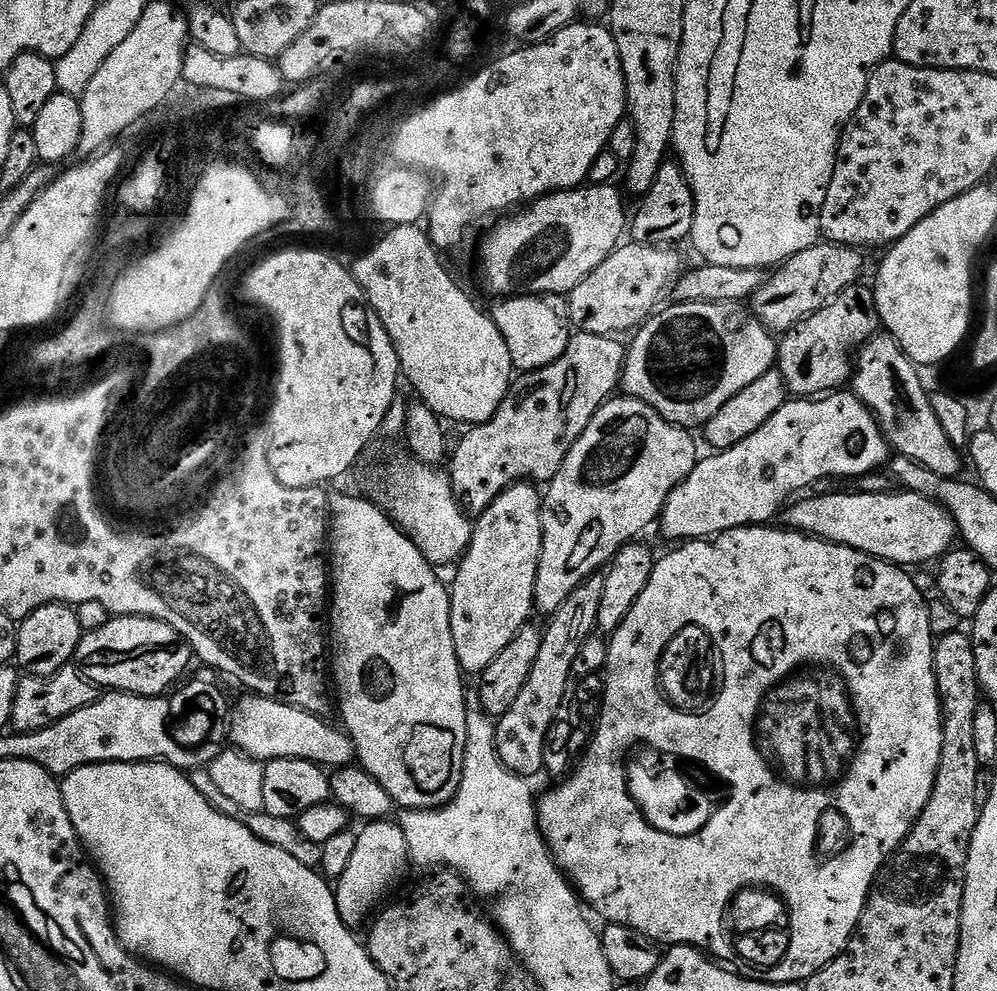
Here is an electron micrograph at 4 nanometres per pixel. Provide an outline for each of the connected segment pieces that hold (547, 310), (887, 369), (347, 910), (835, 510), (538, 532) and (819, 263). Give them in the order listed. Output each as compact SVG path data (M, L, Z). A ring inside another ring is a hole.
M530 296L504 298L496 309L491 309L492 320L498 326L506 346L510 350L513 369L517 373L538 372L541 368L558 362L566 354L566 346L572 341L574 329L568 317L568 302L563 296Z
M877 334L859 349L854 360L854 375L850 380L851 391L865 406L872 411L872 417L880 423L880 431L888 441L888 447L897 457L905 456L920 463L926 470L933 471L942 479L957 479L960 472L961 449L955 448L946 438L946 430L942 430L942 422L938 422L938 414L932 409L932 398L929 389L924 389L920 381L917 365L913 364L907 354L896 345L896 341L887 334Z
M388 820L368 822L363 825L364 829L356 832L356 845L350 857L350 866L346 866L346 870L335 881L338 914L345 926L353 930L360 930L364 919L366 924L369 917L389 899L387 896L403 882L404 875L410 869L406 834L402 834L399 823L390 823Z
M895 491L828 492L825 496L812 496L809 500L797 499L783 509L782 520L785 520L783 523L793 532L803 532L806 536L816 536L819 540L829 540L832 544L850 546L854 550L884 560L887 564L928 566L931 560L939 561L946 553L953 551L955 544L952 543L957 543L958 533L951 513L940 503L927 500L922 494Z
M521 482L507 488L504 493L493 502L484 512L483 516L475 521L472 530L472 541L468 543L468 551L464 553L459 561L458 569L460 573L456 576L456 581L451 581L450 595L452 598L452 609L450 610L450 630L454 634L454 650L458 654L458 662L461 669L465 673L482 674L490 666L490 662L494 662L494 658L498 658L498 654L502 654L502 650L506 650L506 646L510 646L510 642L514 642L514 638L529 623L528 615L533 615L534 605L536 602L536 575L538 574L538 566L540 565L540 555L542 554L542 542L544 541L544 517L542 515L542 496L531 483Z
M821 242L794 254L775 269L776 274L756 291L750 301L752 315L773 334L783 334L798 327L804 319L834 302L864 272L864 260L855 248Z

